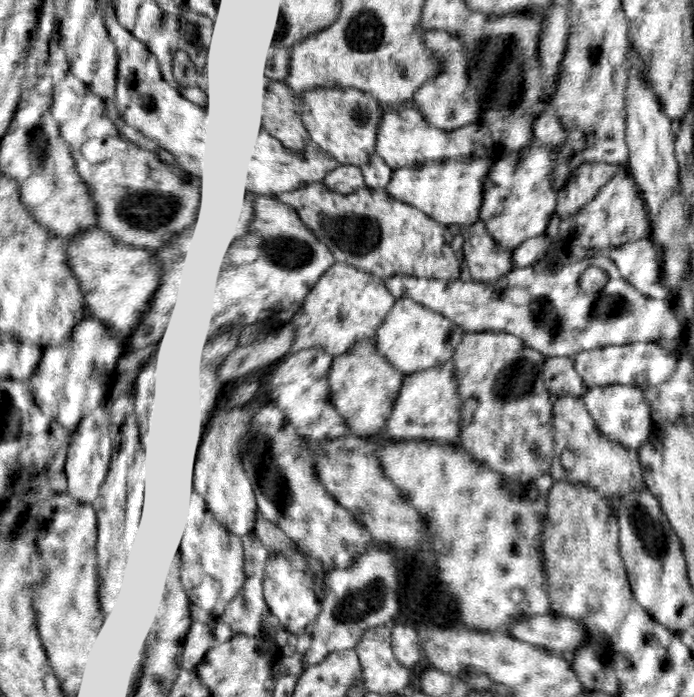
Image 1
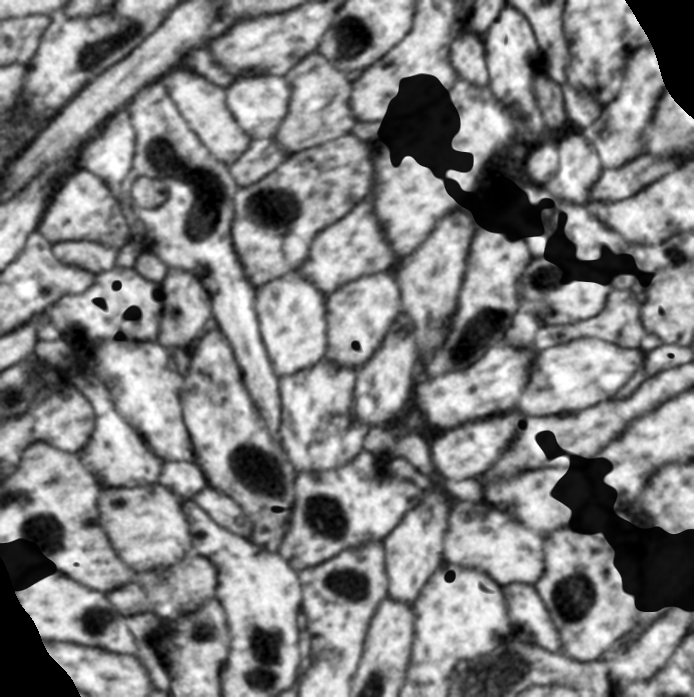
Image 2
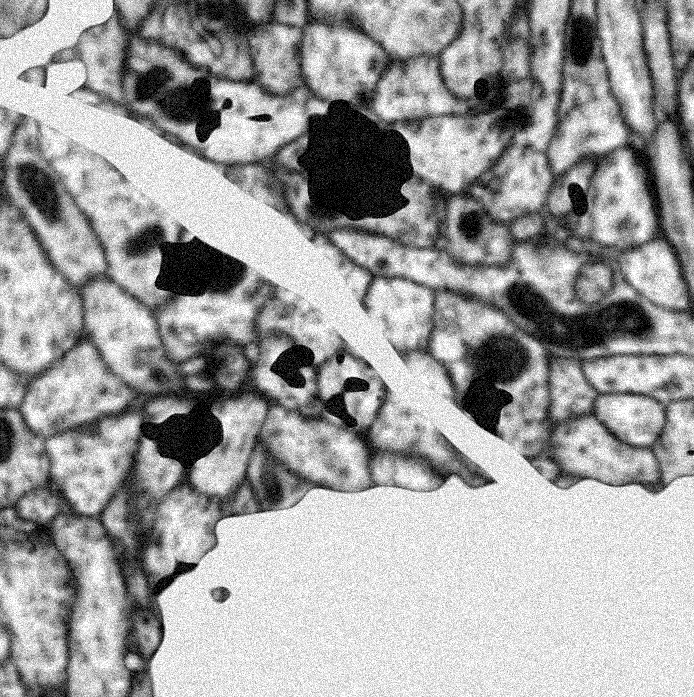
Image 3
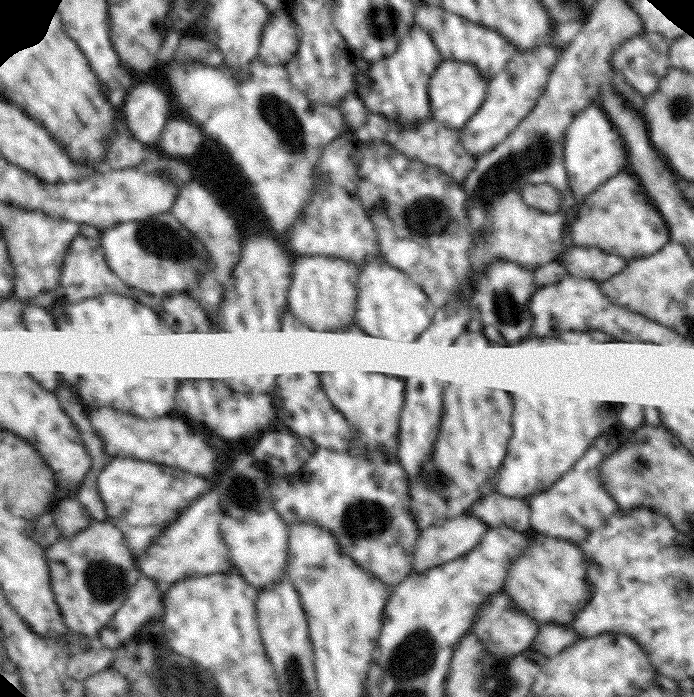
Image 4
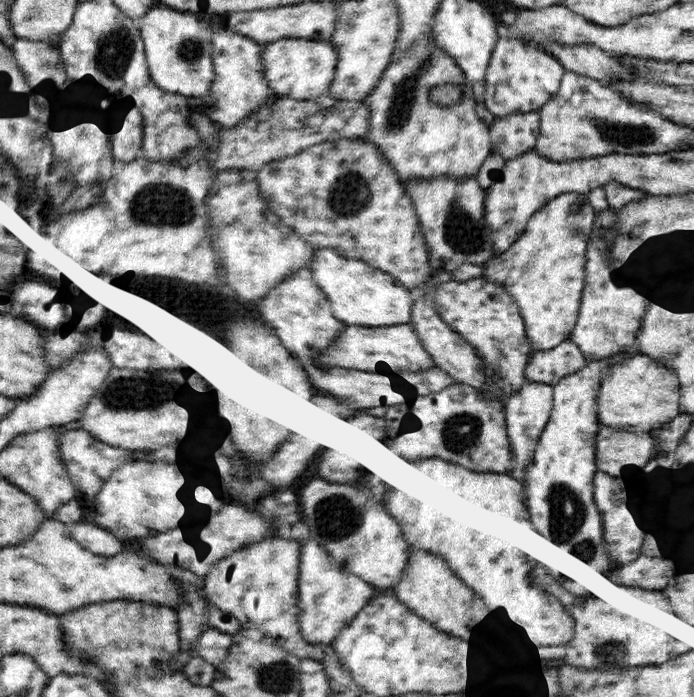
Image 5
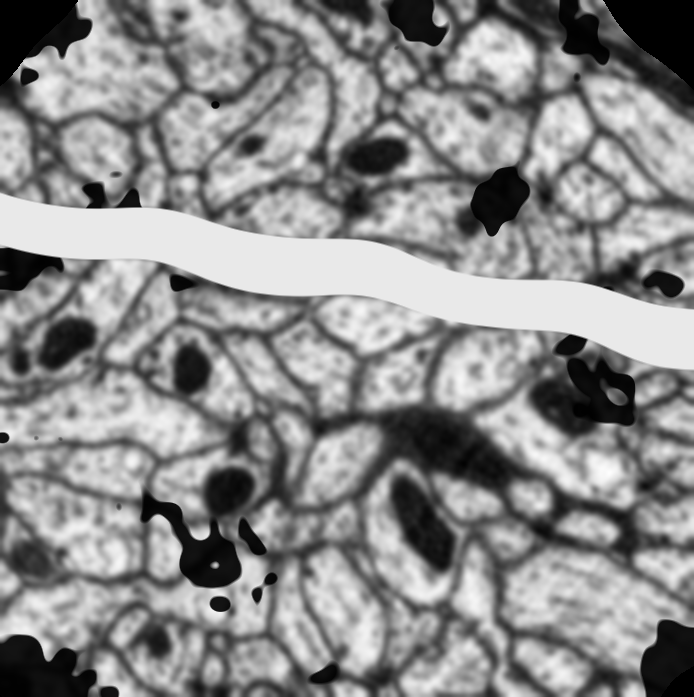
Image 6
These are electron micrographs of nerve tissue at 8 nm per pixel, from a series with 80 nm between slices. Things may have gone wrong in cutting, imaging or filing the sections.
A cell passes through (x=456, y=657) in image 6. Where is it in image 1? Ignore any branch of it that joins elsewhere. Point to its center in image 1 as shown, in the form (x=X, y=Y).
(x=244, y=673)

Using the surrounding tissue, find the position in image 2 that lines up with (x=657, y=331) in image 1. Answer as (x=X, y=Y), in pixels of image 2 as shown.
(x=164, y=112)

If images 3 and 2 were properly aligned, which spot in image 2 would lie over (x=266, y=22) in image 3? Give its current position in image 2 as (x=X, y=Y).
(x=150, y=611)

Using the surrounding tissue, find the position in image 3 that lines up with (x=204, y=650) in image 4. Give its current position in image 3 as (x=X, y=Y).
(x=4, y=298)

